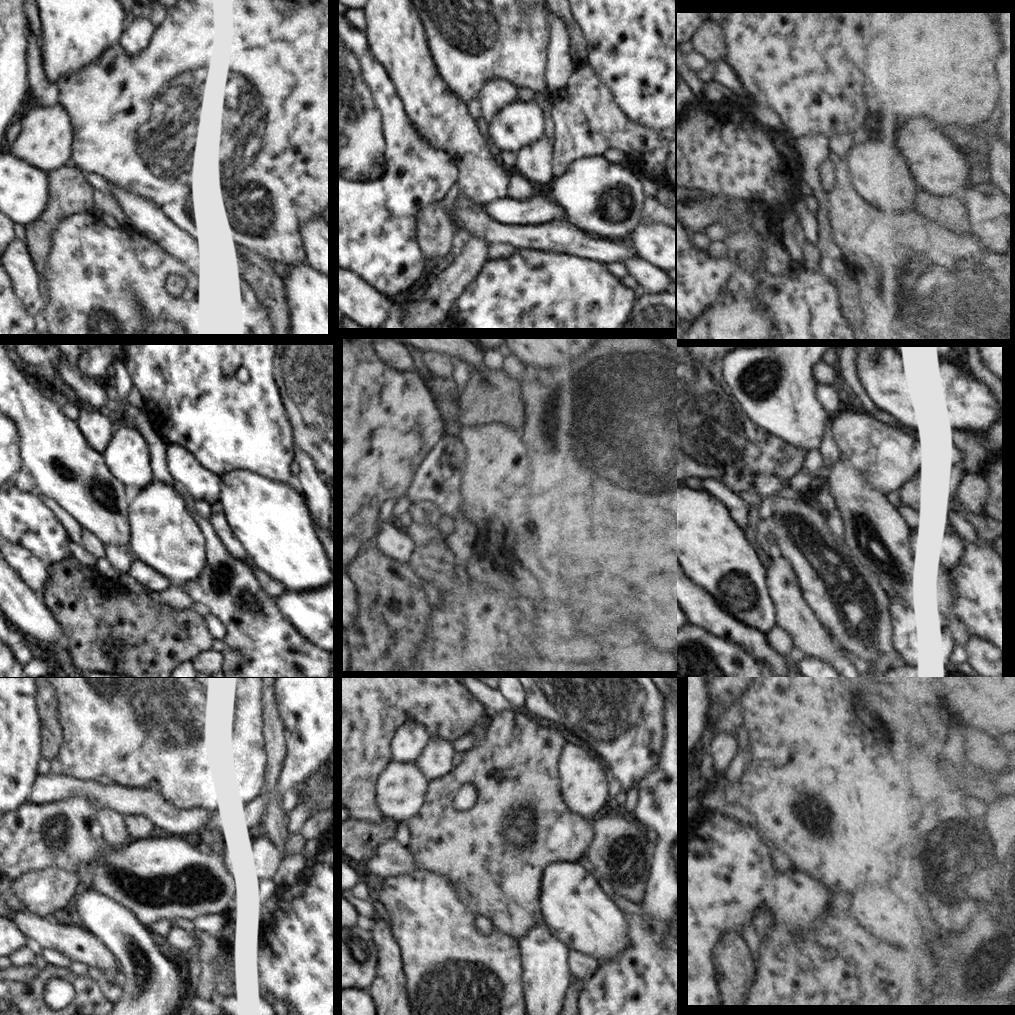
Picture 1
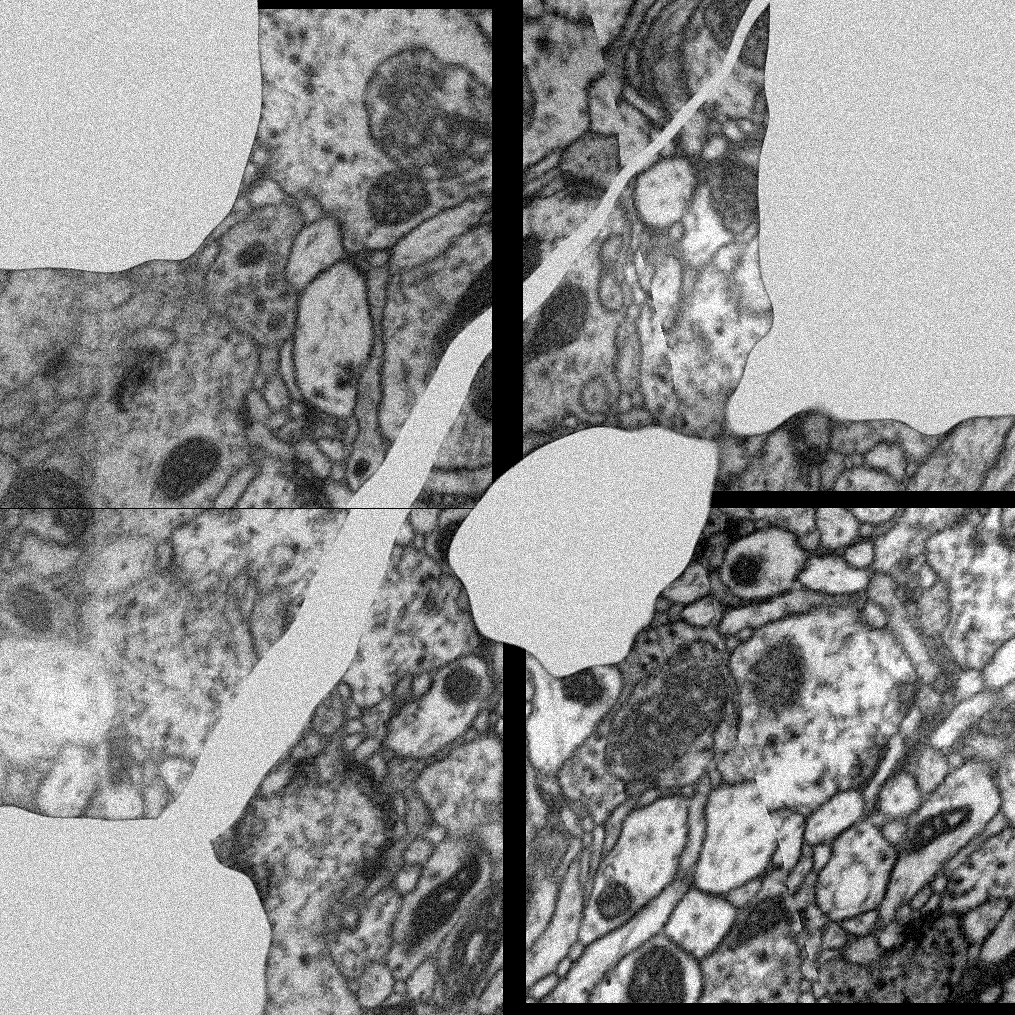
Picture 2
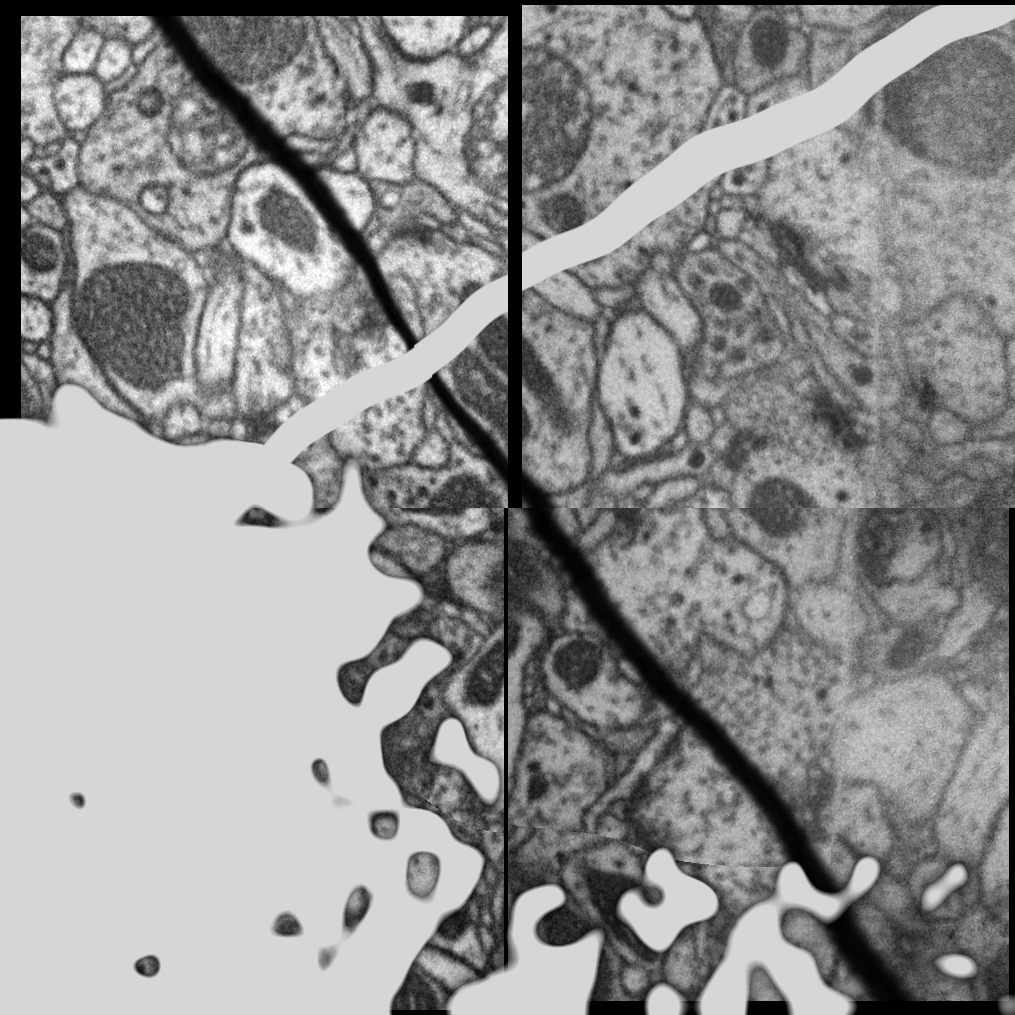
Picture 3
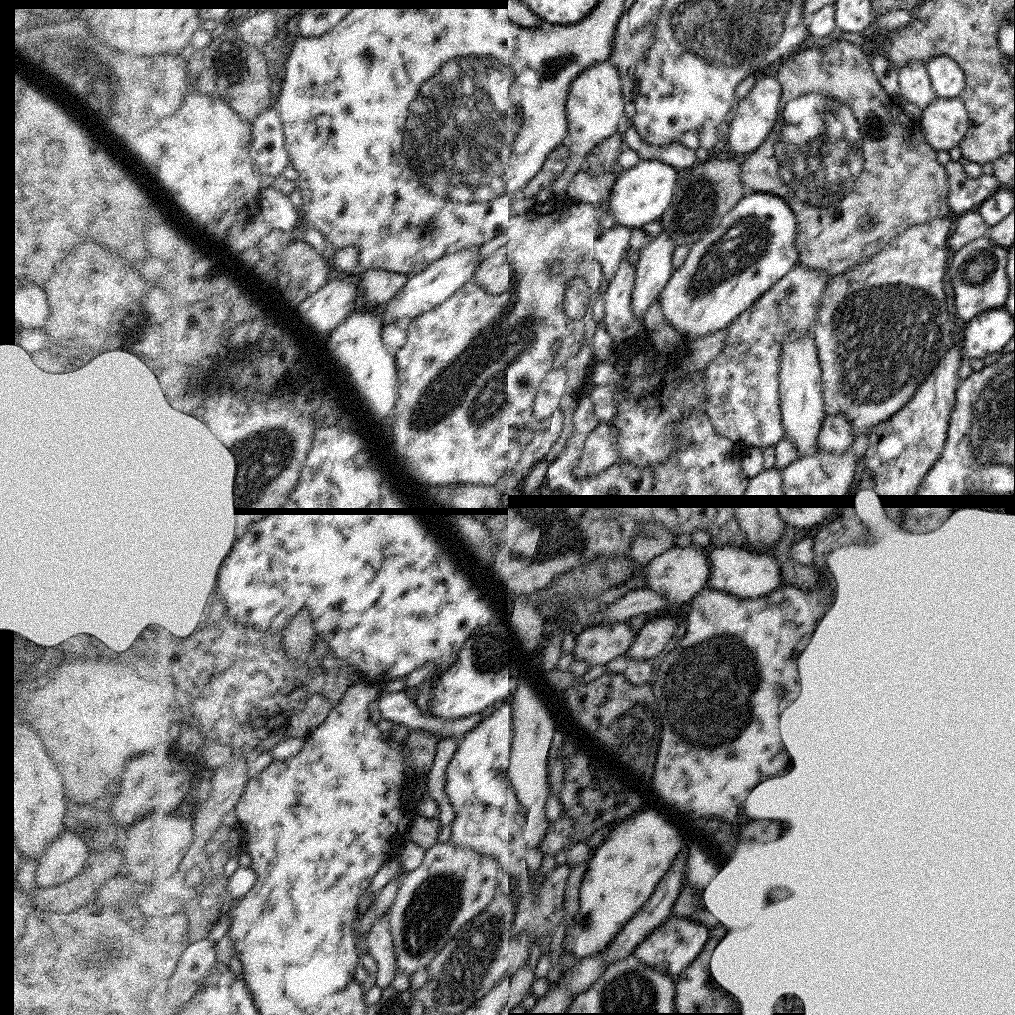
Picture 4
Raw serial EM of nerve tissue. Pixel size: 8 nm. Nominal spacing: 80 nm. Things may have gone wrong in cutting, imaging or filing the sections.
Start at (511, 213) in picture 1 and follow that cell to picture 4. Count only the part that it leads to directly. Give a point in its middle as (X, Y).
(733, 571)

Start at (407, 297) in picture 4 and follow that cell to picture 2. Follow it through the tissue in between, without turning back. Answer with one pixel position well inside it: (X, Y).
(434, 236)

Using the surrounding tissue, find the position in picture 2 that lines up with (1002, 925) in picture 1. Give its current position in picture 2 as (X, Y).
(7, 563)

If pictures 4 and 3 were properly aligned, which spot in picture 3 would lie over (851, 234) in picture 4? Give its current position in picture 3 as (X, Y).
(171, 210)

